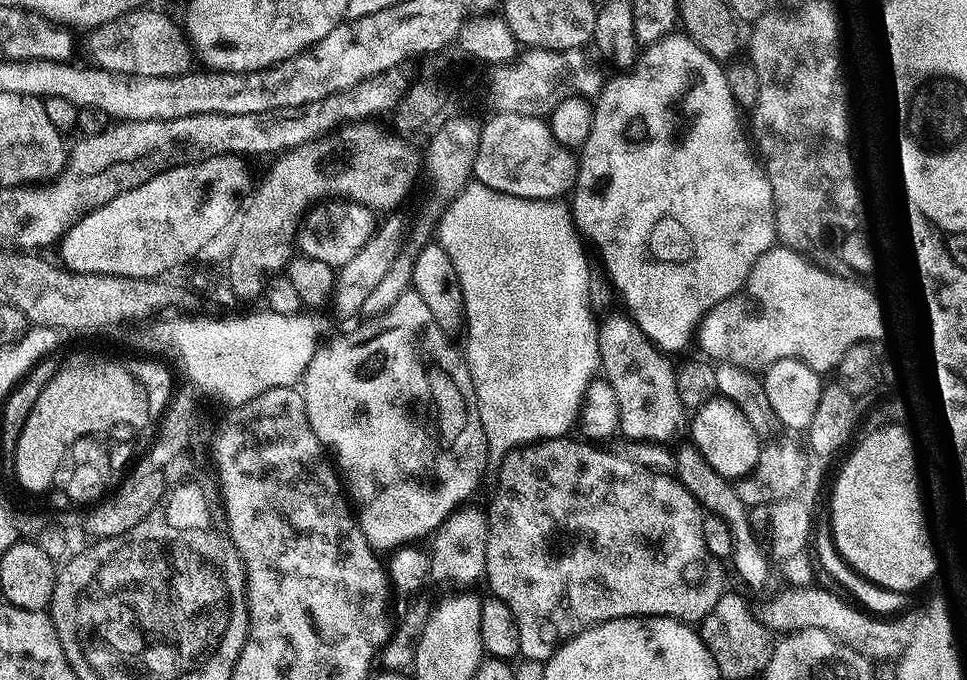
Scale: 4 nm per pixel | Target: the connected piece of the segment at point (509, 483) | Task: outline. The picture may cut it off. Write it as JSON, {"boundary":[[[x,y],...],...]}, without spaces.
{"boundary":[[[561,438],[558,440],[542,440],[535,444],[526,444],[522,448],[515,448],[513,452],[508,453],[503,460],[499,461],[498,468],[500,473],[496,476],[496,489],[492,492],[492,501],[488,504],[486,515],[488,518],[488,537],[486,538],[486,566],[484,567],[484,580],[488,584],[488,592],[493,596],[497,596],[502,602],[506,602],[506,606],[510,606],[510,614],[514,614],[514,622],[518,622],[518,642],[521,649],[529,657],[535,658],[541,662],[547,662],[552,657],[561,643],[577,636],[579,632],[585,632],[587,628],[592,628],[596,624],[602,622],[610,622],[614,618],[630,618],[631,616],[665,616],[666,618],[674,618],[681,620],[684,623],[689,623],[693,626],[699,625],[705,611],[716,604],[718,598],[724,595],[726,585],[724,585],[724,572],[720,569],[721,561],[715,556],[711,556],[706,550],[706,542],[702,534],[702,522],[705,518],[705,513],[700,507],[700,503],[691,496],[688,491],[680,485],[680,481],[673,478],[671,475],[664,475],[657,471],[644,470],[639,474],[641,476],[631,476],[630,473],[624,472],[621,476],[611,476],[610,473],[604,472],[604,460],[600,457],[599,447],[593,446],[588,442],[581,442],[579,439]]]}

